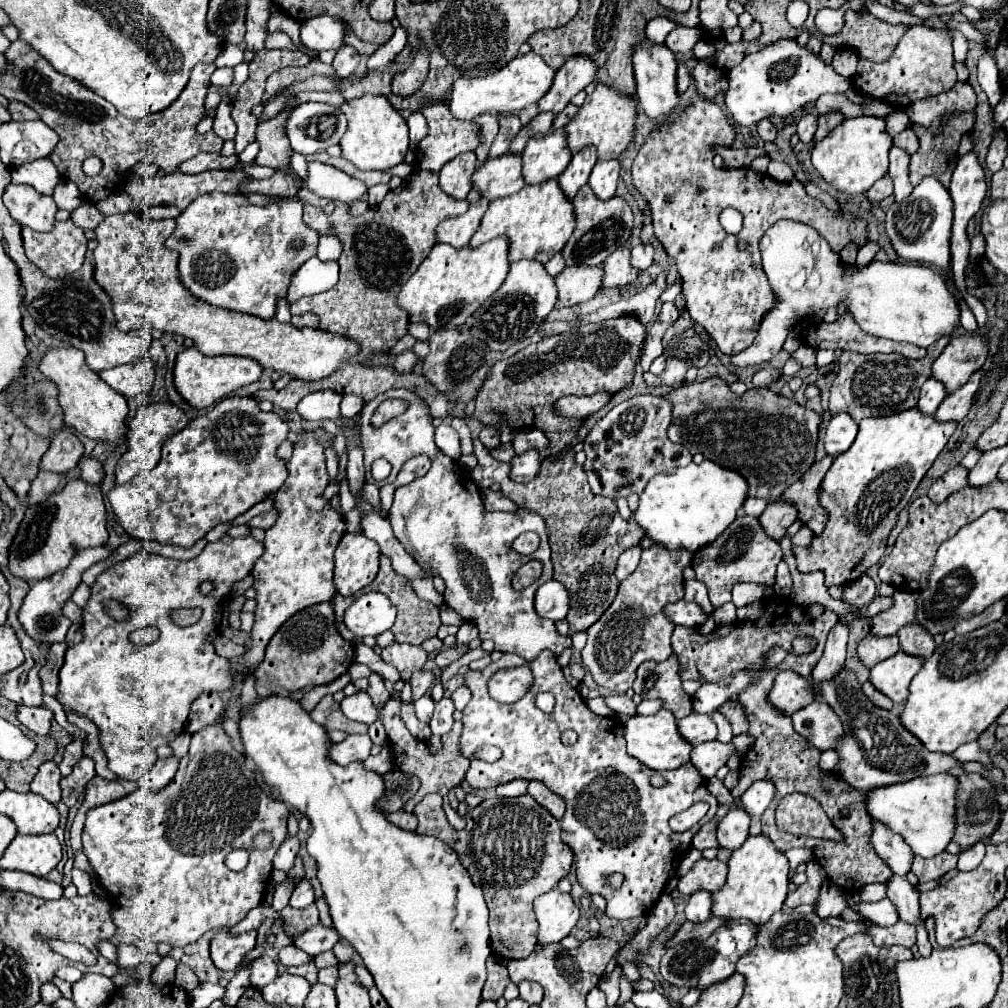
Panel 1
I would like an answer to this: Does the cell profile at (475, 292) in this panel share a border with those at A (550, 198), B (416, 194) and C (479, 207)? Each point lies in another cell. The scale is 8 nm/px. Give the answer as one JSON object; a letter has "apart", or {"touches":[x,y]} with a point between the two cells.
{"A":{"touches":[495,238]},"B":{"touches":[406,281]},"C":{"touches":[452,246]}}

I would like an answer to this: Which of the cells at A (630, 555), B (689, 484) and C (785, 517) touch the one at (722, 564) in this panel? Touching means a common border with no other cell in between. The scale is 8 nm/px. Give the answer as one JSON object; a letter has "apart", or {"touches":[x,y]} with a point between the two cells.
{"A":"apart","B":{"touches":[716,537]},"C":{"touches":[765,532]}}

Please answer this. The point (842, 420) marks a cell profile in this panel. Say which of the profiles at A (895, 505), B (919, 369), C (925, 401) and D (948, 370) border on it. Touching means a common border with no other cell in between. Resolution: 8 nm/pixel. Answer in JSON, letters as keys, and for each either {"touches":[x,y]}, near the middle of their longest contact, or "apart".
{"A":{"touches":[851,444]},"B":{"touches":[847,415]},"C":"apart","D":"apart"}

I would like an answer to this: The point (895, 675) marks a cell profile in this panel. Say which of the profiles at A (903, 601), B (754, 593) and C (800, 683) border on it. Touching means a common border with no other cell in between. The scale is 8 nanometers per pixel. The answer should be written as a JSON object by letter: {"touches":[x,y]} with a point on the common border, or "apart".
{"A":"apart","B":"apart","C":"apart"}

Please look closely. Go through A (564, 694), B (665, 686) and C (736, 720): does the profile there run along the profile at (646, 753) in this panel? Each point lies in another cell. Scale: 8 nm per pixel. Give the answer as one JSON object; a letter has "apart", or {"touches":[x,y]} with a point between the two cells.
{"A":{"touches":[633,756]},"B":{"touches":[671,712]},"C":"apart"}

